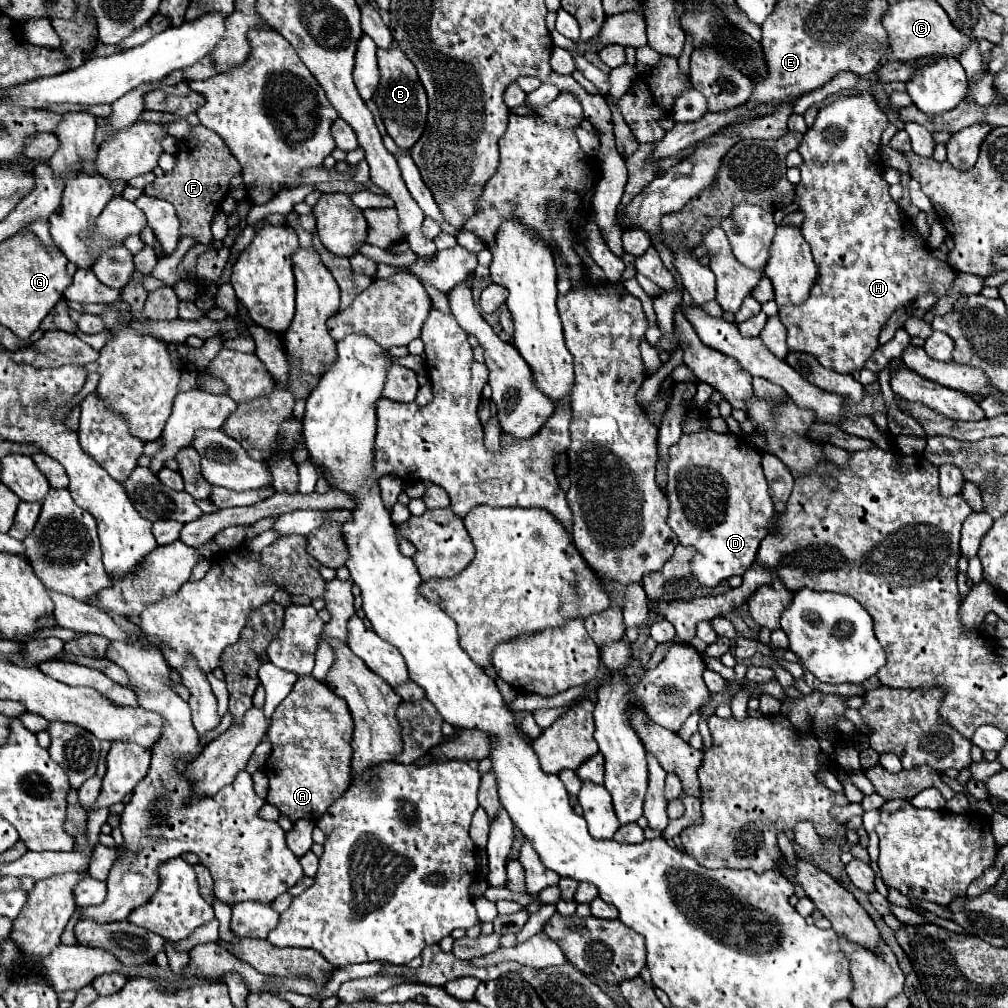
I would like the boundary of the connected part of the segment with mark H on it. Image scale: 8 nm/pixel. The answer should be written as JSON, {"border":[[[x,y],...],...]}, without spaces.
{"border":[[[858,93],[858,95],[848,95],[848,97],[838,97],[836,101],[828,103],[826,107],[822,107],[818,111],[818,117],[816,117],[816,123],[814,127],[810,127],[806,133],[804,133],[804,141],[802,145],[798,147],[800,155],[804,157],[804,163],[800,165],[800,173],[802,173],[802,181],[796,185],[796,203],[800,205],[800,211],[804,211],[806,219],[802,223],[802,233],[804,233],[804,239],[808,241],[810,249],[812,249],[812,255],[814,255],[814,263],[818,267],[818,279],[814,281],[812,289],[810,289],[810,297],[802,303],[802,305],[784,305],[780,307],[780,321],[784,323],[784,327],[788,329],[788,347],[792,351],[802,351],[802,353],[810,353],[814,355],[820,365],[828,367],[828,369],[834,369],[838,373],[854,373],[858,369],[864,367],[864,363],[872,357],[872,353],[878,349],[878,333],[880,329],[886,325],[886,321],[890,319],[890,315],[904,307],[906,303],[910,301],[916,301],[920,295],[928,293],[928,291],[934,291],[938,297],[946,295],[946,291],[950,289],[954,277],[956,277],[956,271],[952,267],[946,267],[942,261],[938,261],[936,257],[932,257],[932,251],[930,247],[918,237],[916,233],[916,227],[912,223],[910,217],[906,217],[898,203],[892,201],[892,197],[888,195],[888,183],[882,179],[882,161],[880,161],[880,135],[882,131],[888,127],[888,119],[886,115],[882,113],[882,109],[878,107],[878,103],[874,101],[874,97],[870,93]]]}

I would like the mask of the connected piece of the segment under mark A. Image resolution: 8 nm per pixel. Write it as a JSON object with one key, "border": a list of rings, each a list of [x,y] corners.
{"border":[[[312,675],[300,677],[294,689],[290,691],[290,695],[276,707],[268,729],[272,753],[264,763],[264,773],[270,777],[270,789],[266,801],[278,807],[280,813],[288,817],[292,823],[302,818],[316,823],[318,818],[330,809],[330,805],[348,791],[352,783],[352,773],[350,773],[352,729],[354,721],[350,717],[346,701],[340,699],[328,685],[316,681]]]}

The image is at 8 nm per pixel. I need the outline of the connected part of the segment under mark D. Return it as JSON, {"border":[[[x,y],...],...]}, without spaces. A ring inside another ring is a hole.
{"border":[[[700,431],[700,433],[692,433],[692,435],[682,435],[680,441],[676,445],[672,445],[670,449],[670,465],[668,465],[668,499],[670,499],[670,517],[668,517],[668,525],[672,527],[672,531],[678,535],[678,541],[682,545],[692,545],[696,549],[696,555],[692,559],[692,573],[696,577],[696,581],[700,583],[700,587],[716,587],[718,583],[734,577],[734,575],[744,575],[744,571],[754,563],[754,557],[758,553],[760,541],[768,535],[768,525],[772,521],[772,517],[776,515],[774,511],[774,503],[770,499],[768,493],[768,481],[762,473],[762,465],[760,465],[760,451],[756,447],[748,445],[742,437],[730,433],[730,435],[720,435],[714,431]]]}

